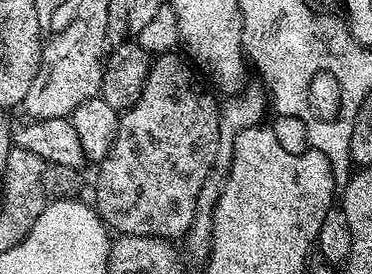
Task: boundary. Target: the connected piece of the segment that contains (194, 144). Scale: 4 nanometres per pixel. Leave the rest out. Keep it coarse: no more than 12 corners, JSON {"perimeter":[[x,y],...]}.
{"perimeter":[[182,55],[142,77],[93,207],[170,240],[218,161],[220,105]]}

